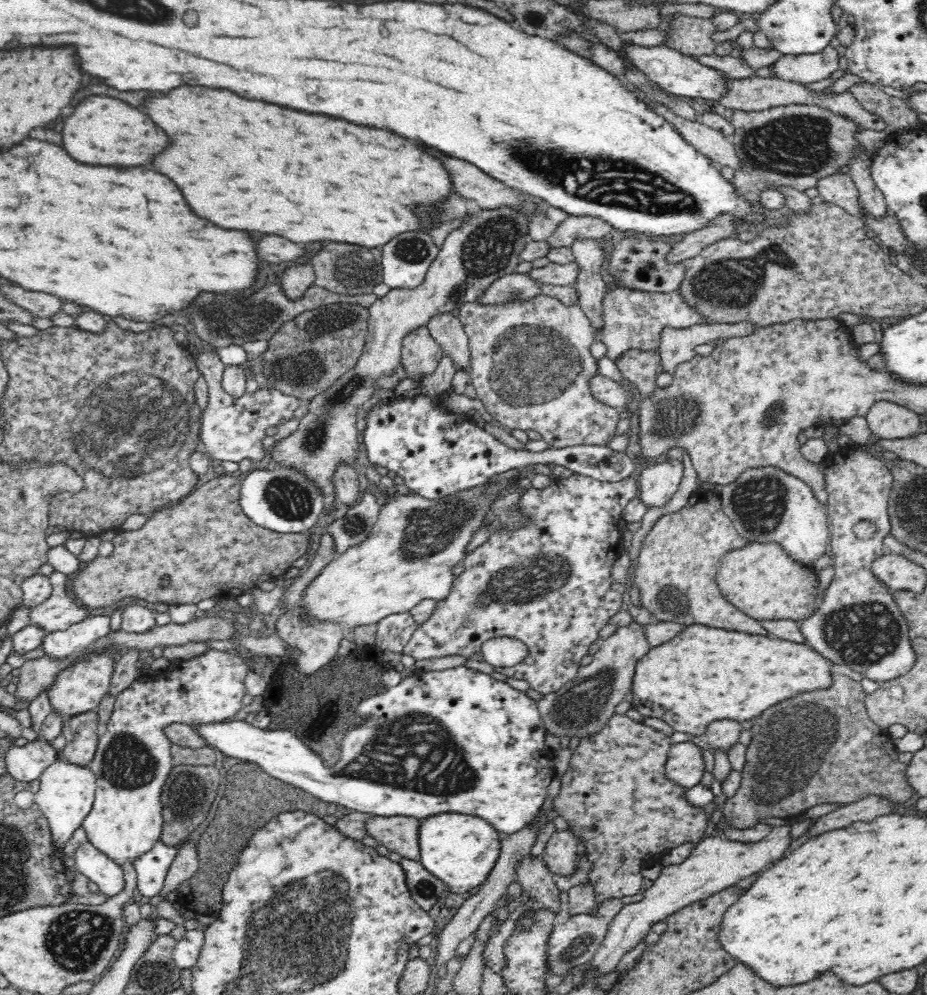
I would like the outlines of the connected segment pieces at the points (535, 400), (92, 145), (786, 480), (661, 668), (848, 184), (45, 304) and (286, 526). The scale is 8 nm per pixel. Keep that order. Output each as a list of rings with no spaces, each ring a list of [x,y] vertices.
[[[538,295],[531,298],[529,301],[514,301],[504,305],[486,306],[482,303],[467,302],[464,303],[456,313],[459,321],[465,328],[465,333],[470,340],[470,366],[472,366],[472,385],[476,389],[477,398],[481,400],[486,409],[486,413],[490,414],[492,419],[497,423],[500,422],[502,427],[510,430],[534,430],[538,434],[542,434],[543,440],[547,442],[550,447],[554,448],[568,448],[569,446],[578,445],[604,445],[608,440],[614,436],[617,424],[624,412],[613,408],[612,406],[605,406],[601,402],[596,401],[590,393],[589,381],[598,375],[598,364],[596,358],[590,352],[590,346],[594,344],[594,327],[586,313],[582,310],[579,304],[564,305],[562,301],[548,297],[546,295]]]
[[[88,96],[82,104],[78,104],[74,114],[64,120],[62,140],[64,148],[72,158],[94,166],[144,166],[150,164],[154,156],[168,146],[166,134],[162,134],[162,130],[158,130],[158,126],[154,126],[154,122],[150,122],[150,118],[144,112],[108,96]]]
[[[762,467],[745,470],[738,478],[738,482],[732,482],[728,486],[716,485],[715,490],[720,492],[723,511],[734,523],[740,536],[749,543],[778,543],[790,558],[794,558],[802,566],[808,566],[814,573],[819,574],[822,569],[815,570],[816,561],[824,556],[830,538],[828,517],[827,512],[822,508],[822,503],[802,480],[776,467]]]
[[[694,624],[680,632],[674,640],[658,648],[651,648],[646,656],[640,657],[632,678],[631,706],[633,710],[644,715],[644,718],[648,716],[664,720],[676,732],[700,736],[714,720],[750,720],[798,692],[828,688],[832,684],[830,668],[830,660],[822,658],[818,652],[810,652],[804,644]]]
[[[838,172],[821,178],[817,187],[819,196],[822,196],[825,202],[838,205],[847,213],[862,218],[859,190],[848,173]]]
[[[6,284],[1,286],[2,292],[12,302],[25,308],[34,317],[50,319],[63,312],[64,300],[47,292],[34,292],[20,285]]]
[[[276,467],[273,471],[254,470],[241,480],[239,502],[248,518],[275,533],[307,533],[323,513],[321,492],[302,471]]]

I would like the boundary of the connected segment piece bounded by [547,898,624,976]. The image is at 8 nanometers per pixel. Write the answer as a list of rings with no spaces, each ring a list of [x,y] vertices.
[[[612,898],[598,904],[594,913],[577,914],[571,916],[563,924],[554,925],[547,944],[548,963],[550,963],[549,974],[564,976],[576,967],[590,962],[604,942],[609,924],[614,917],[622,910],[624,904],[621,899]]]

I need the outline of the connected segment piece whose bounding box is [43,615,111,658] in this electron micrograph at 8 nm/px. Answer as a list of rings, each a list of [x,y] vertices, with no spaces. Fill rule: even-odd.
[[[97,615],[70,626],[68,630],[48,633],[43,638],[45,654],[54,658],[66,658],[76,650],[90,646],[94,640],[111,632],[111,616]]]

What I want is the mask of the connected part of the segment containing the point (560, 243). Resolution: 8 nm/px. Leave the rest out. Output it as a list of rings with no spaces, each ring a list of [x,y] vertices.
[[[568,215],[547,238],[548,253],[552,249],[571,247],[576,238],[606,238],[608,232],[612,232],[612,227],[598,218]]]

